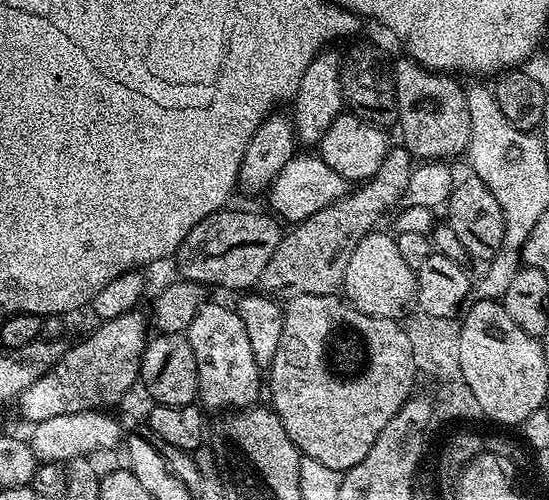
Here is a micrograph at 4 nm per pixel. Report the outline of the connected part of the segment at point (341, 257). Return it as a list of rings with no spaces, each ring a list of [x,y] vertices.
[[[402,145],[388,148],[378,172],[370,180],[362,182],[356,188],[359,190],[348,192],[342,199],[298,222],[284,234],[278,249],[270,256],[268,266],[259,276],[260,288],[268,296],[281,301],[290,301],[303,294],[336,294],[342,288],[346,264],[357,243],[378,226],[376,224],[389,209],[394,210],[398,206],[409,185],[412,168],[413,158],[406,148]]]

